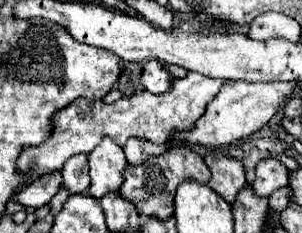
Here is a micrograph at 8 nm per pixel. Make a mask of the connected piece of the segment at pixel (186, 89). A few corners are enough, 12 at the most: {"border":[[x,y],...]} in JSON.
{"border":[[187,71],[169,91],[109,105],[79,97],[49,141],[23,149],[31,181],[103,137],[169,143],[193,129],[225,81]]}

